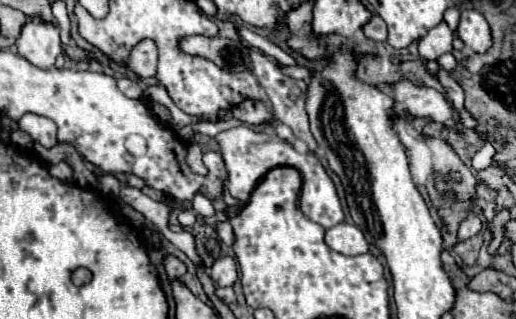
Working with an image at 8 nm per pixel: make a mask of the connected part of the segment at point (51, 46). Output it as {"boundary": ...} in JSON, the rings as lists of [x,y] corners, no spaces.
{"boundary":[[[39,20],[23,26],[17,48],[19,56],[29,60],[37,68],[51,68],[55,58],[63,52],[63,46],[59,42],[59,30]]]}

